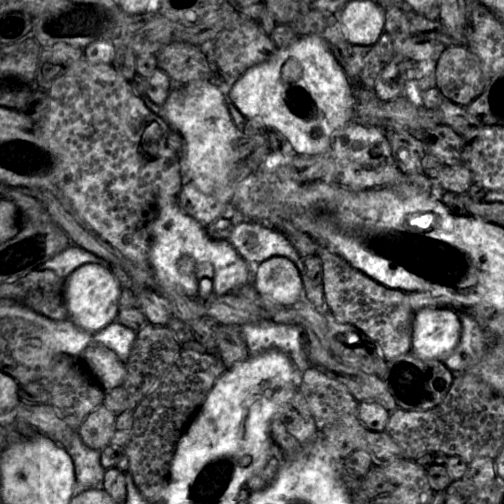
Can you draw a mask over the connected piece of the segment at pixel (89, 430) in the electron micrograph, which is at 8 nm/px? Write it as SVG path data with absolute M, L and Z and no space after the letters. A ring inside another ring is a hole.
M102 404L84 419L77 433L87 447L102 450L110 444L116 417L111 410Z

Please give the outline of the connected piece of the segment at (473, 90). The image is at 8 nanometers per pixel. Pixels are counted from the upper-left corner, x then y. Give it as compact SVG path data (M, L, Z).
M463 45L445 48L436 63L435 80L445 98L464 107L483 92L487 83L479 58Z

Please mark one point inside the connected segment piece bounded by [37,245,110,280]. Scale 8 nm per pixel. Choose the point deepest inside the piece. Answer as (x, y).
(63, 264)

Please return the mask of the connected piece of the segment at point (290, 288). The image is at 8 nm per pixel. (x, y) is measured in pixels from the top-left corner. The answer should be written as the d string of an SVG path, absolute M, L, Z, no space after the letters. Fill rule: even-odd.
M283 256L258 263L253 286L262 299L286 307L292 307L303 297L301 274L296 265Z

